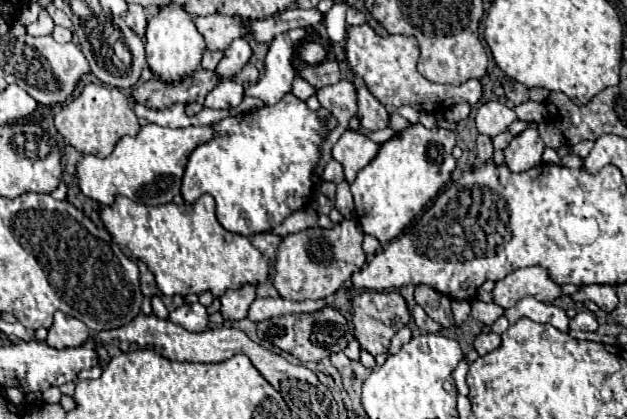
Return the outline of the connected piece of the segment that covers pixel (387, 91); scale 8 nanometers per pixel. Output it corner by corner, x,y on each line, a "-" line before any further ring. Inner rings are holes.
367,23
357,27
347,27
347,41
345,53
351,69
363,79
367,89
387,107
397,109
401,105
411,105
419,111
433,113
445,111
457,103
471,103
475,105
481,97
481,83
477,79
469,79
463,85
441,85
427,81
421,73
417,73
417,59
419,59
419,43
415,37
405,35
387,35
379,37

